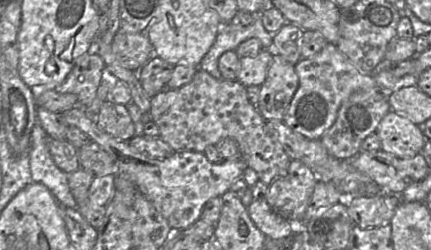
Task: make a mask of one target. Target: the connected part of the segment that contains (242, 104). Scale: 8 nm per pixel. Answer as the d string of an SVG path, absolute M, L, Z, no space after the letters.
M199 69L188 84L178 89L163 89L151 98L150 114L159 128L159 137L175 152L203 153L207 146L230 137L236 140L241 158L266 185L287 174L291 159L279 141L270 135L266 121L249 101L246 87L237 80L216 80Z

